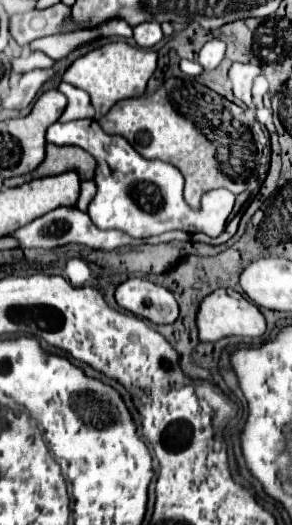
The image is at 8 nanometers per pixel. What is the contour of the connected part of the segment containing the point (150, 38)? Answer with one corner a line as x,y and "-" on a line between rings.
143,22
139,26
133,28
133,38
135,42
141,46
141,48
151,48
155,46
161,38
163,38
163,32
161,32
161,26
155,24
155,22

